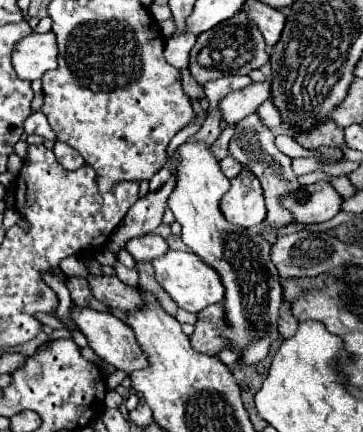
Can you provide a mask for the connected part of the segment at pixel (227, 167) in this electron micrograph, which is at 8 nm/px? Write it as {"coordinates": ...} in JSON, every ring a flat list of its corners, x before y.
{"coordinates":[[228,155,228,157,224,157,222,161,220,161,220,167,222,167,222,171,224,171,224,175,228,177,228,179,234,179,244,167,242,167,242,163,240,161,236,161,232,155]]}

